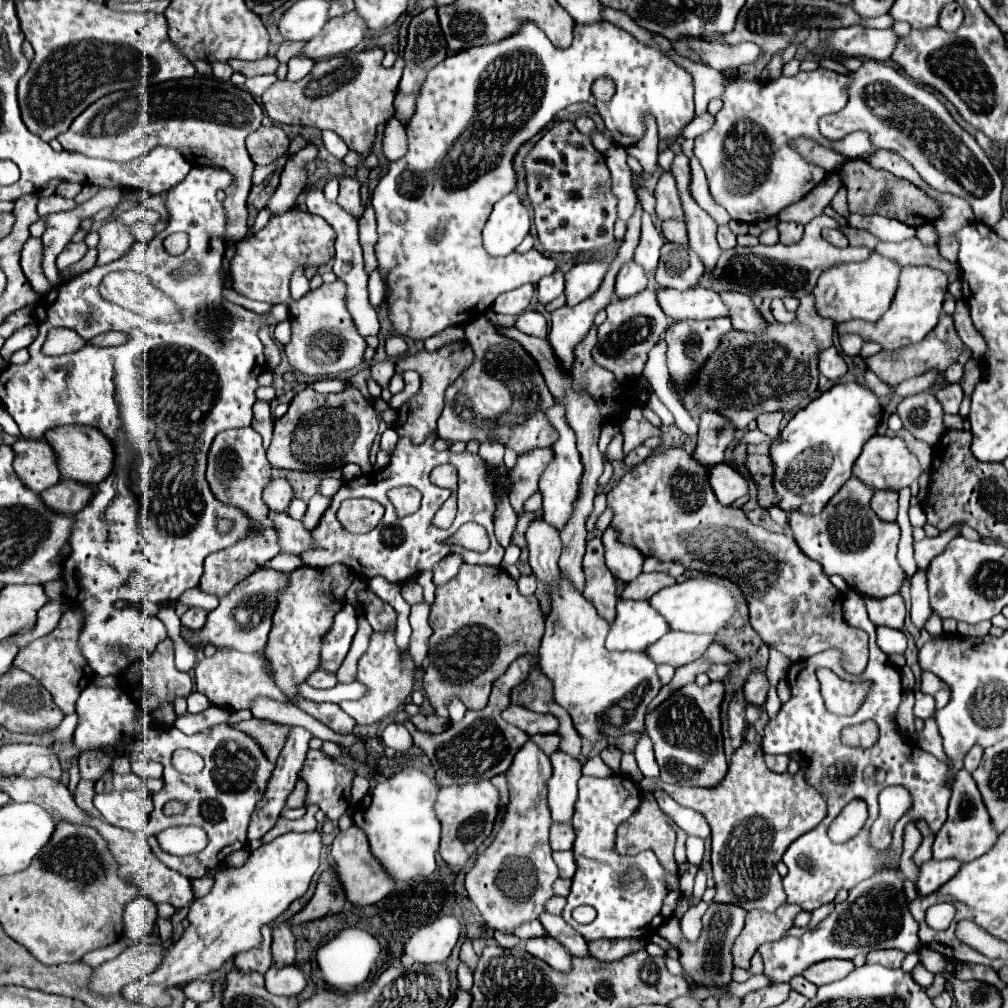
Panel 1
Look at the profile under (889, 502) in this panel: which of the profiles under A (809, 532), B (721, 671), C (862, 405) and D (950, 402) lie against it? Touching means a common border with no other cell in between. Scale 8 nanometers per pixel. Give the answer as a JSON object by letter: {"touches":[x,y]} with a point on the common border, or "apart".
{"A":{"touches":[874,511]},"B":"apart","C":"apart","D":"apart"}

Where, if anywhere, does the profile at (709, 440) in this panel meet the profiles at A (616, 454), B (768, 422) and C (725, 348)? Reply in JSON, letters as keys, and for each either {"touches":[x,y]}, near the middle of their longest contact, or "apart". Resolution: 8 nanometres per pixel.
{"A":"apart","B":"apart","C":{"touches":[720,415]}}

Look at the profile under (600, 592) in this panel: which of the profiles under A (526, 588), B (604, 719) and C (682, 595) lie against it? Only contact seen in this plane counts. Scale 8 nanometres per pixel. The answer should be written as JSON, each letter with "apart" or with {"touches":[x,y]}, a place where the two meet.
{"A":"apart","B":{"touches":[594,607]},"C":"apart"}

